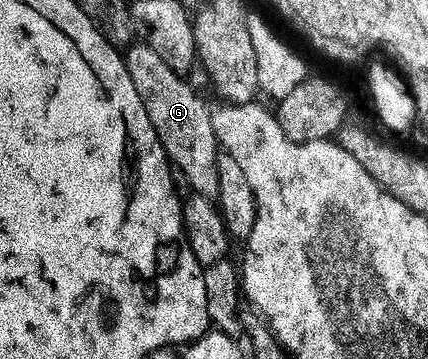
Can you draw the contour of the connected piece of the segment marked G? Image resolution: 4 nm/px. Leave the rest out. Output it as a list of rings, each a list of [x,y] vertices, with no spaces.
[[[133,43],[124,50],[125,66],[143,99],[147,119],[159,135],[159,143],[168,155],[170,164],[186,176],[190,190],[200,197],[214,200],[219,189],[218,161],[219,146],[214,127],[211,125],[210,106],[206,106],[198,93],[177,73],[163,63],[162,57],[144,43]]]

